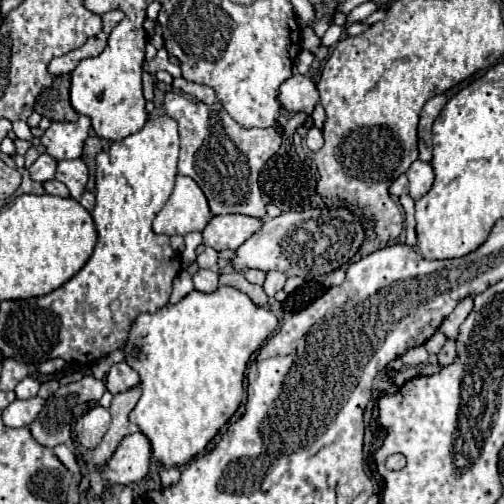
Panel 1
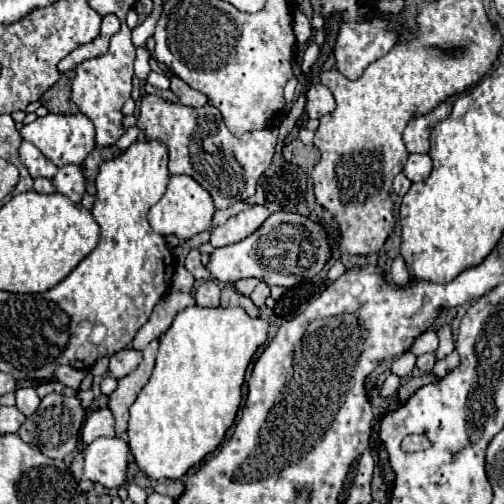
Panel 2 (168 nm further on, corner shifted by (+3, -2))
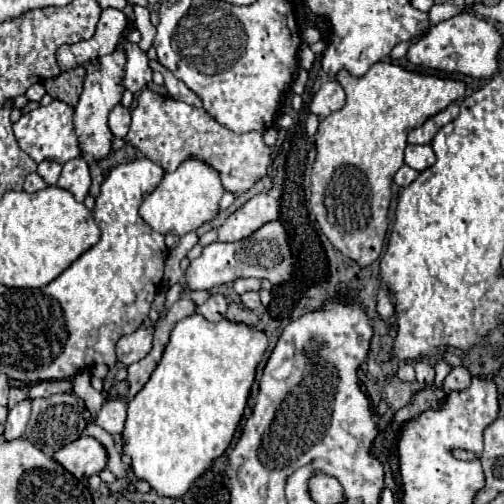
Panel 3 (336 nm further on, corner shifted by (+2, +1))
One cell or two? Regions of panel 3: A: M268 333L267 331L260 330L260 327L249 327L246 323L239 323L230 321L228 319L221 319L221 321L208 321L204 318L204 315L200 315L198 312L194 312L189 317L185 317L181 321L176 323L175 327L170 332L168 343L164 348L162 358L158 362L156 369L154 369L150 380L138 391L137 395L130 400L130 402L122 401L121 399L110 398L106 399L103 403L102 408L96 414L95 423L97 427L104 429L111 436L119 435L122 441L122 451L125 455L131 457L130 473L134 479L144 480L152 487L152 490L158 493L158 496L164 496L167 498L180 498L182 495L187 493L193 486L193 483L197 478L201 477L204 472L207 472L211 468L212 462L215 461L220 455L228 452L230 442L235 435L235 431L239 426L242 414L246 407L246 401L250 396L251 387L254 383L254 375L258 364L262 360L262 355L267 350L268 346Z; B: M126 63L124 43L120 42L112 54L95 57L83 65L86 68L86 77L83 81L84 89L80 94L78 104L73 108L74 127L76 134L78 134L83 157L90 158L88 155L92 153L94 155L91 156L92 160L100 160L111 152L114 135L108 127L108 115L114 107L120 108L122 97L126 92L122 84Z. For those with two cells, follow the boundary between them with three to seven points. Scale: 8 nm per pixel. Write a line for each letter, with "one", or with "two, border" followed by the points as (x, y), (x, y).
A: two, border (126, 403), (126, 417), (121, 435)
B: one

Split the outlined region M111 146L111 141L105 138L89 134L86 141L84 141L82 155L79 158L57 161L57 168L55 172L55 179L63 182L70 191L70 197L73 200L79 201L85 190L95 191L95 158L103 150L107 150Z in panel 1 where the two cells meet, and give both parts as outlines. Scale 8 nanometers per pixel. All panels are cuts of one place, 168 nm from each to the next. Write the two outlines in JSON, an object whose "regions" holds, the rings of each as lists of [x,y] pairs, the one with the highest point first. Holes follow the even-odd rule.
{"regions":[[[[89,134],[86,141],[84,141],[81,160],[85,162],[89,171],[89,179],[87,180],[86,190],[95,191],[95,158],[103,150],[107,150],[111,146],[111,141],[105,138],[96,136],[95,134]]],[[[81,157],[57,161],[55,179],[67,186],[73,200],[79,201],[87,187],[88,167]]]]}

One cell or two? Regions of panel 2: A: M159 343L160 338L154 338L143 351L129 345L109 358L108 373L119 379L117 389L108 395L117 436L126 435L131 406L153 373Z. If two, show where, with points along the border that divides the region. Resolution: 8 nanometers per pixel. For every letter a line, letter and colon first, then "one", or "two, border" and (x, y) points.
A: two, border (142, 351), (142, 357), (138, 364), (119, 379)

